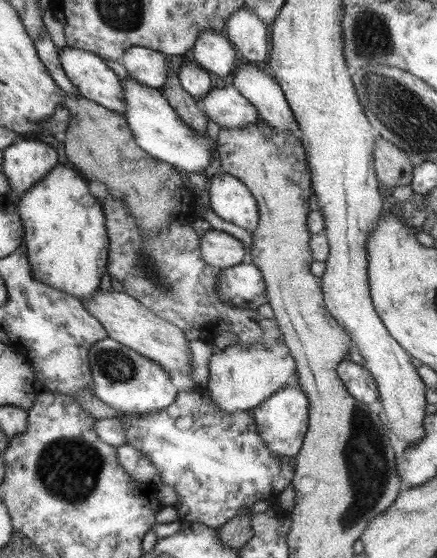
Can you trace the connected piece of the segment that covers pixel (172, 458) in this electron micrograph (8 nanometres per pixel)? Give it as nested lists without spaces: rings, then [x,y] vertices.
[[[201,387],[178,392],[173,405],[155,414],[135,416],[118,412],[114,418],[124,426],[126,444],[134,446],[157,466],[160,474],[158,482],[172,486],[177,492],[174,507],[181,521],[219,529],[235,518],[243,508],[252,507],[260,500],[267,501],[272,495],[279,495],[292,482],[294,457],[270,452],[258,436],[252,412],[224,413],[212,403],[210,395]]]

